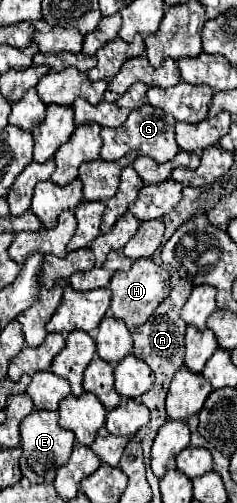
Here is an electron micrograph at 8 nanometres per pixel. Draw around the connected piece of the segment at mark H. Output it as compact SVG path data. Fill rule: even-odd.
M143 257L143 259L137 259L129 271L117 271L111 277L109 289L113 291L111 313L115 317L123 319L127 323L127 329L135 329L135 327L143 325L153 315L153 311L159 307L159 303L165 301L167 295L171 293L169 271L161 265L157 265L153 259Z

